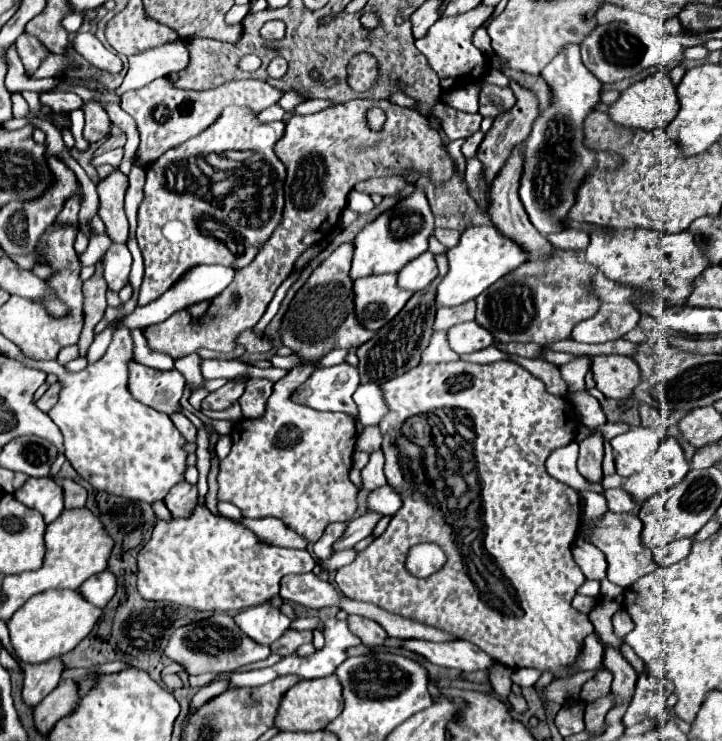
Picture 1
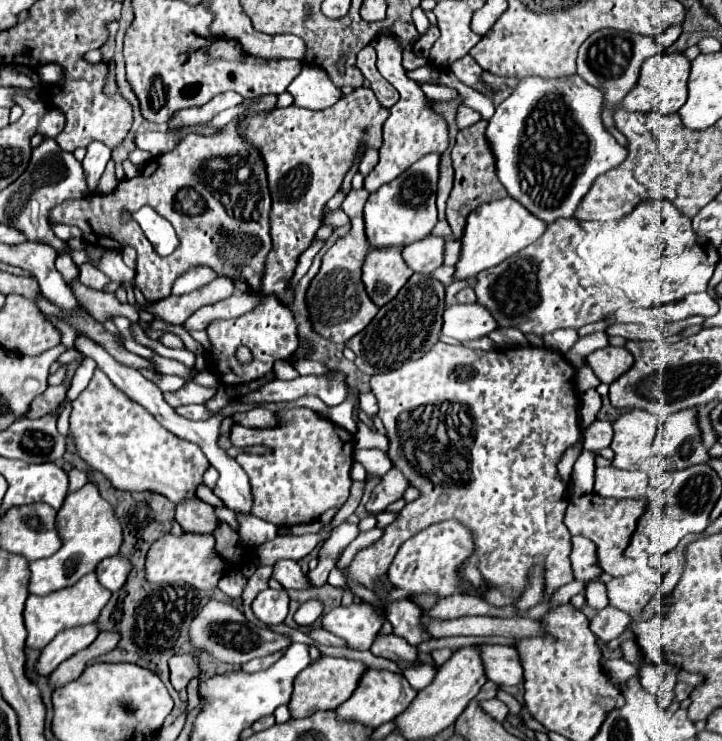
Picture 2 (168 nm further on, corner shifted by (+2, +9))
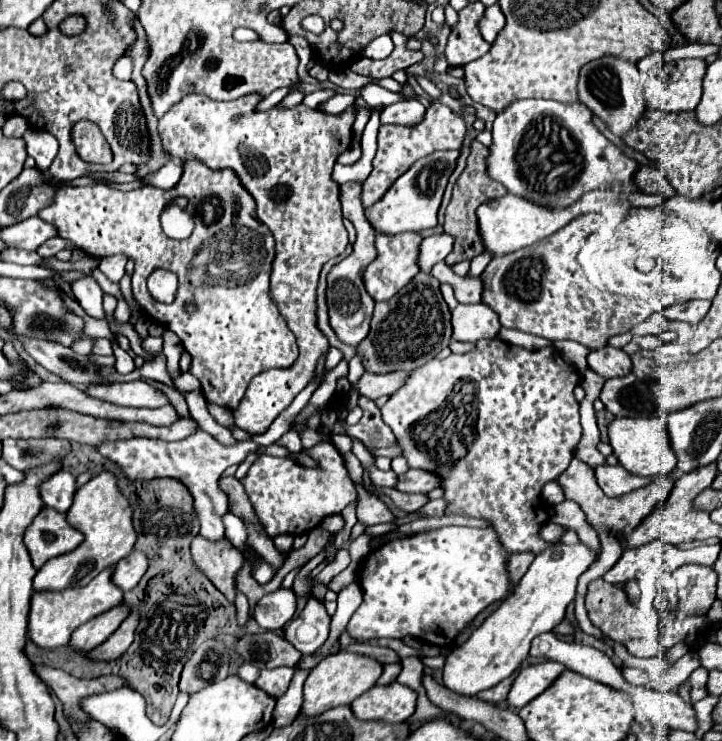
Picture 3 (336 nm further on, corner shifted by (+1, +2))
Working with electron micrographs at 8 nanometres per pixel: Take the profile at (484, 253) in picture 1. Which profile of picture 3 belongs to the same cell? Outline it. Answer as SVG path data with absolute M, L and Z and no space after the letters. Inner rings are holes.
M505 194L503 198L485 202L477 208L479 236L483 238L485 252L489 252L491 258L501 258L505 254L511 254L513 250L521 250L521 248L537 244L539 240L543 240L543 238L551 236L553 232L557 232L559 228L563 228L571 218L575 218L579 214L585 214L585 212L593 212L595 206L597 206L597 196L595 194L587 194L587 196L579 198L579 202L575 202L573 206L569 206L565 210L541 208L541 206L535 206L529 200L519 198L519 196Z

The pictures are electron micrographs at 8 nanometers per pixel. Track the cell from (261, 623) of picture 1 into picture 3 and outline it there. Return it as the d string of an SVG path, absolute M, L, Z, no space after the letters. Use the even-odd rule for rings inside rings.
M279 588L265 594L255 606L255 620L265 630L281 630L295 614L295 592Z

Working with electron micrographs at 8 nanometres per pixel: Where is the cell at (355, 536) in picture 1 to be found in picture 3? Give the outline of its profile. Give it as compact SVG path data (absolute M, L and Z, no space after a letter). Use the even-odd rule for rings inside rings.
M407 470L397 476L397 490L405 494L427 494L439 486L439 478L425 470Z

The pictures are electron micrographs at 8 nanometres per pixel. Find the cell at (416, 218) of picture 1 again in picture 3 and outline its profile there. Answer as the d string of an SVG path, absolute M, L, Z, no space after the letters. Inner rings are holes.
M459 150L429 154L419 162L415 162L401 178L397 178L395 184L385 192L385 196L365 210L365 216L375 228L375 232L395 236L401 232L423 232L423 230L435 228L437 210L439 210L447 180L455 170L457 156L459 156Z

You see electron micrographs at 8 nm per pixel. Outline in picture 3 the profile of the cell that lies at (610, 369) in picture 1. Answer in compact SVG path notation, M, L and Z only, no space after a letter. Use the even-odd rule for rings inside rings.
M603 346L591 352L587 356L587 362L589 362L589 368L605 380L625 376L631 372L631 366L633 366L629 354L625 354L619 348L611 348L611 346Z

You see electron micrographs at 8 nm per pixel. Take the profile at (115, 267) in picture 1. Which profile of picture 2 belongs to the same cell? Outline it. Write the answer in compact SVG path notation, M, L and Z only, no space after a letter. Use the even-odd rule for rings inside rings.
M94 371L90 385L72 401L70 415L70 433L74 435L78 455L94 469L102 471L116 489L122 491L158 491L174 503L196 497L196 489L202 485L202 475L208 469L208 459L202 455L202 449L190 441L178 439L174 433L166 431L142 405L126 399L102 371Z

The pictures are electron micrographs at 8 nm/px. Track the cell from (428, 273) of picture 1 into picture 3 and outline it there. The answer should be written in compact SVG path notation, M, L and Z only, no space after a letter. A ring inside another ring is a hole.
M447 234L423 238L423 242L419 246L419 258L417 258L421 272L429 274L431 266L435 266L437 262L443 262L447 258L447 254L451 252L451 248L453 248L453 238Z

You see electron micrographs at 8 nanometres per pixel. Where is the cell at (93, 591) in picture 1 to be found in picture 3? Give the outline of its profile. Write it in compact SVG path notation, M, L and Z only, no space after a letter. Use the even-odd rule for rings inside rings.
M133 550L127 558L123 558L123 562L115 564L111 580L113 580L113 584L119 590L129 592L141 580L141 576L145 574L145 570L147 570L147 558L145 558L145 554Z

